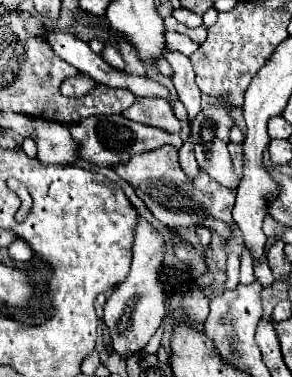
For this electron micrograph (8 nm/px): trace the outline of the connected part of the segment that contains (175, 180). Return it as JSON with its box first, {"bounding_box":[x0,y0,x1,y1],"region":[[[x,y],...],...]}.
{"bounding_box":[115,145,237,231],"region":[[[165,145],[157,151],[149,151],[145,155],[137,155],[127,165],[115,167],[115,171],[119,177],[123,177],[135,187],[135,193],[145,201],[151,213],[171,229],[197,227],[203,225],[205,217],[211,217],[227,223],[231,231],[237,231],[237,223],[231,217],[231,209],[235,205],[235,189],[217,183],[203,169],[199,169],[199,175],[195,179],[187,177],[179,165],[177,149],[171,145]]]}

